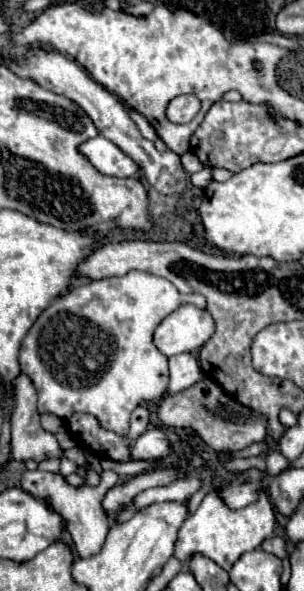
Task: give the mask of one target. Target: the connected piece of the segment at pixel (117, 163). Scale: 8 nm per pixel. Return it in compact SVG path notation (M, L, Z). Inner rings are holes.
M96 136L92 140L86 140L80 146L80 152L84 156L88 156L92 166L106 176L130 178L140 170L140 166L128 154L124 154L114 142L106 140L104 136Z

